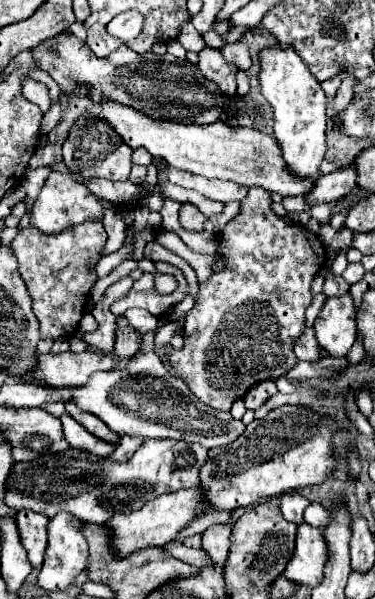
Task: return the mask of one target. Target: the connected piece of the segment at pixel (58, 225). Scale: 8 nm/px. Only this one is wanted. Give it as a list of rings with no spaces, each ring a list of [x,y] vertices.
[[[53,171],[45,181],[29,215],[31,225],[41,229],[43,233],[59,233],[69,225],[77,225],[77,223],[85,223],[89,219],[101,219],[101,217],[103,217],[103,207],[97,201],[97,197],[85,185],[77,183],[71,175],[57,173],[57,171]]]

